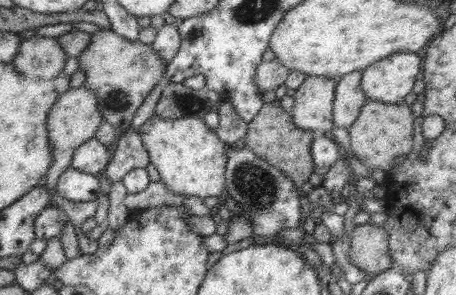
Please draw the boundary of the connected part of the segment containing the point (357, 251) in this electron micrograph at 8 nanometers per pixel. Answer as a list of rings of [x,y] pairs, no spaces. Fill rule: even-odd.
[[[359,224],[350,238],[350,262],[365,271],[367,276],[393,269],[388,233],[383,226]]]

